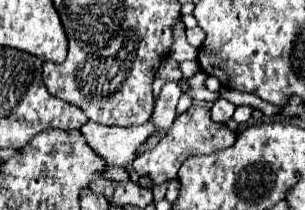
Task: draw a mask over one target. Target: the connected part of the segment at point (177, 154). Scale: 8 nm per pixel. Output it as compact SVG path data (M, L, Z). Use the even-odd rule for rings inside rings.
M192 105L186 113L182 113L174 121L168 135L152 151L146 151L144 155L136 157L134 171L138 175L150 175L154 179L154 183L160 185L160 183L166 183L166 181L176 177L176 173L178 173L180 165L186 161L186 157L190 157L190 155L210 155L214 151L230 147L234 141L236 141L234 131L230 131L224 123L212 121L208 105Z

